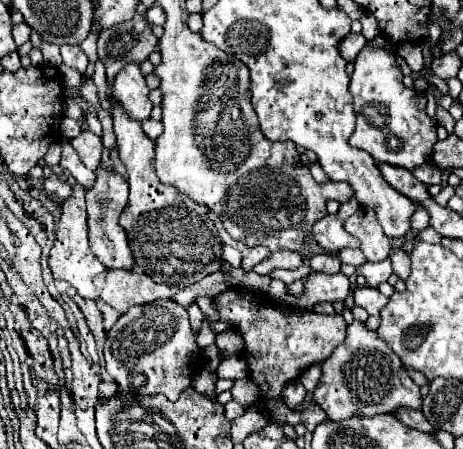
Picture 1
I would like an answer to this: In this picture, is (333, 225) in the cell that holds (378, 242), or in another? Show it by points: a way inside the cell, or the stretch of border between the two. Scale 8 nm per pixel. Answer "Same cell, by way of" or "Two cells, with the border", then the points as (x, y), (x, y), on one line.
Two cells, with the border (360, 206), (360, 209), (344, 224), (345, 229), (351, 235), (353, 235), (354, 238), (357, 238), (358, 242), (361, 242), (360, 248)

